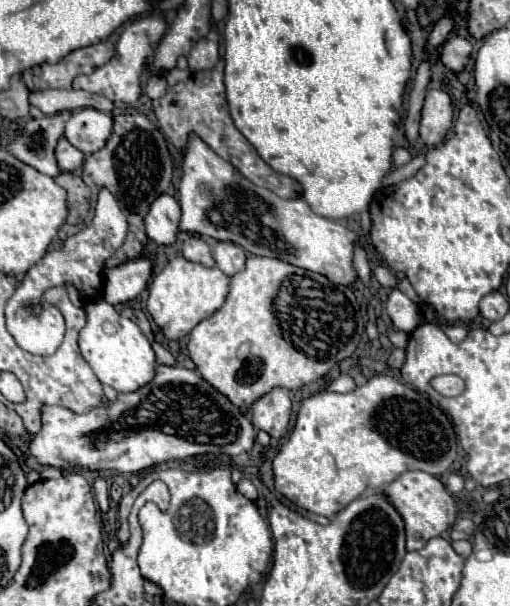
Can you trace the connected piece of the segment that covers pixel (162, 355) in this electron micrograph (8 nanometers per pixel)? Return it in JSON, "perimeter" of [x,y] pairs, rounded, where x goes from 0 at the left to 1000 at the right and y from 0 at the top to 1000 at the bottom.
{"perimeter":[[[298,568],[298,571],[302,571],[302,581],[306,581],[306,597],[310,601],[325,601],[325,604],[341,604],[345,601],[345,591],[325,574],[318,574],[314,568]]]}

